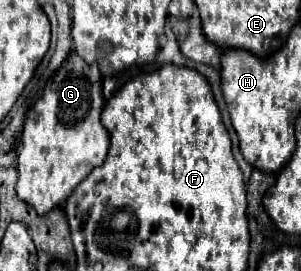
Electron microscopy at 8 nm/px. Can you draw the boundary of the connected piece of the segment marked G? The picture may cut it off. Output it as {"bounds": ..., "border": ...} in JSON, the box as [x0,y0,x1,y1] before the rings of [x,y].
{"bounds":[16,54,110,214],"border":[[[70,54],[66,62],[56,70],[56,74],[46,82],[42,96],[28,110],[24,130],[22,130],[22,146],[18,152],[18,184],[16,194],[20,200],[30,204],[38,214],[48,214],[54,206],[66,202],[66,198],[74,192],[74,188],[104,162],[108,154],[110,136],[108,130],[100,122],[100,114],[104,108],[102,96],[102,74],[98,66],[86,64],[78,54]]]}

